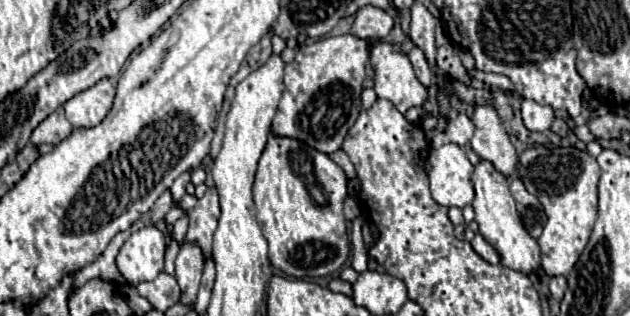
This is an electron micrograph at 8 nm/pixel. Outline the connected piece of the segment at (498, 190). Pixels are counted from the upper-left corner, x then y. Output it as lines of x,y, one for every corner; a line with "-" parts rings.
480,160
474,166
472,184
476,190
472,206
476,212
476,222
480,226
480,234
484,236
486,242
490,242
496,248
496,252
502,258
502,264
508,268
520,270
522,274
530,274
530,270
538,270
540,268
538,244
522,226
520,216
516,216
516,208
512,204
512,194
510,194
506,176
500,174
488,160

